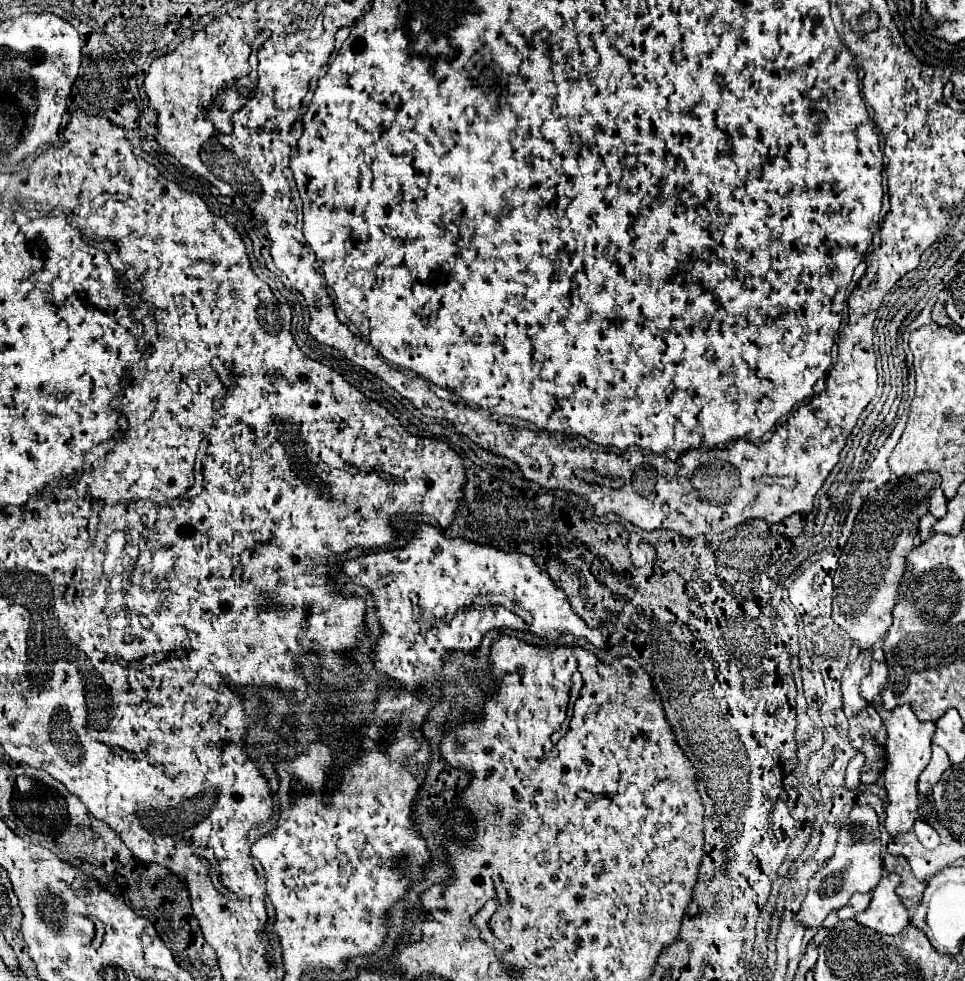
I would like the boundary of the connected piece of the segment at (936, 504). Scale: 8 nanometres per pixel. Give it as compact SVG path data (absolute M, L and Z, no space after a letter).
M934 489L932 497L930 497L930 509L928 509L928 511L930 511L934 517L942 519L942 515L946 513L946 503L948 503L948 499L944 497L942 489Z

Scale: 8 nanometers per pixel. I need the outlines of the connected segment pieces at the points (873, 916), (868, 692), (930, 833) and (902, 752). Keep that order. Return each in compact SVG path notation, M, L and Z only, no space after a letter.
M892 875L892 879L880 879L878 887L872 891L868 909L856 915L856 921L884 935L898 935L904 927L908 927L908 911L894 891L898 883L898 875Z
M872 661L870 663L870 673L862 679L860 693L868 701L874 701L874 699L878 699L878 695L886 687L886 683L888 683L888 667L886 667L886 663Z
M916 821L916 825L914 825L914 833L916 833L916 837L918 837L918 841L926 847L926 849L936 849L938 845L940 845L940 837L938 837L938 833L928 825L928 823L924 823L924 821Z
M908 705L896 707L890 717L884 721L884 727L888 731L888 743L886 743L886 769L884 769L884 787L886 787L886 829L892 837L900 833L912 831L912 825L918 817L918 775L924 771L924 767L930 763L930 743L934 733L934 723L922 723L912 713Z

